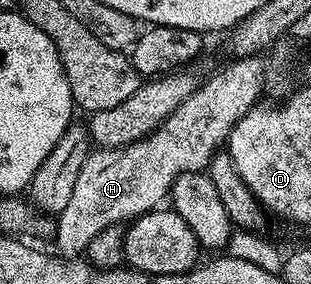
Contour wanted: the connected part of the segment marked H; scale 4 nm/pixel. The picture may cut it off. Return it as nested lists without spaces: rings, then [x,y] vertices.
[[[252,56],[250,58],[234,58],[228,61],[228,66],[223,66],[216,72],[212,78],[207,78],[196,85],[195,90],[189,96],[189,100],[185,100],[185,104],[181,104],[173,111],[168,118],[157,127],[149,136],[145,136],[141,140],[137,140],[128,146],[113,146],[110,148],[95,148],[87,155],[85,164],[81,164],[81,172],[77,175],[77,184],[73,184],[73,196],[69,196],[69,204],[65,204],[65,208],[57,216],[59,222],[55,226],[55,246],[54,249],[63,256],[79,256],[84,253],[89,244],[89,240],[93,240],[93,236],[97,236],[97,232],[105,232],[105,228],[117,226],[120,224],[130,223],[141,214],[147,214],[153,209],[162,207],[165,199],[170,195],[171,186],[177,180],[177,176],[181,176],[185,172],[203,172],[206,171],[208,164],[214,154],[220,153],[221,147],[226,143],[228,136],[231,134],[232,128],[237,124],[237,120],[241,120],[241,116],[245,116],[245,112],[249,112],[260,101],[259,93],[265,90],[265,75],[267,72],[267,63],[262,57]]]

